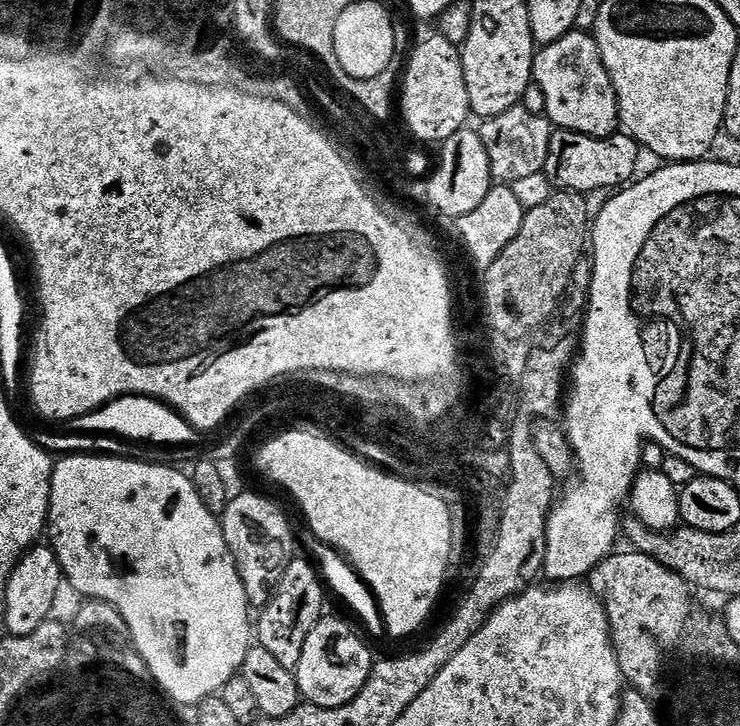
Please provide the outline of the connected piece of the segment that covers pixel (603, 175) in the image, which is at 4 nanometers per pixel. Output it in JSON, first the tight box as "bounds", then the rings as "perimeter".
{"bounds":[543,130,642,194],"perimeter":[[[556,130],[550,138],[550,150],[546,154],[543,173],[552,183],[553,189],[562,192],[593,194],[592,192],[600,192],[603,188],[619,190],[633,183],[640,156],[642,157],[640,145],[627,134],[613,134],[603,140],[577,132]]]}

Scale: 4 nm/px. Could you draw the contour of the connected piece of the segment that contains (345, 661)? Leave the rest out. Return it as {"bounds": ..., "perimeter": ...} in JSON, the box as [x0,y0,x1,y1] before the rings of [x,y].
{"bounds":[295,614,374,708],"perimeter":[[[325,614],[310,630],[310,638],[302,646],[302,658],[295,668],[300,695],[307,703],[319,708],[337,708],[351,704],[352,699],[364,689],[372,672],[374,655],[364,645],[364,640],[344,620]]]}

